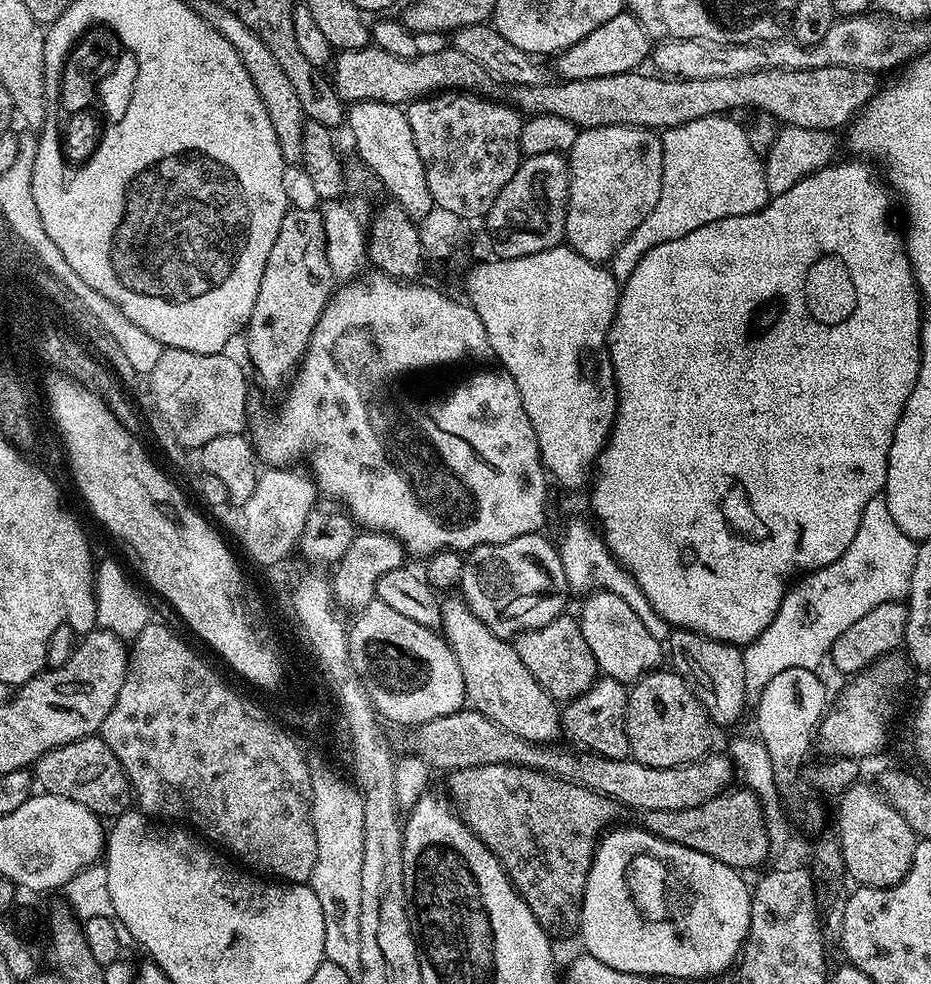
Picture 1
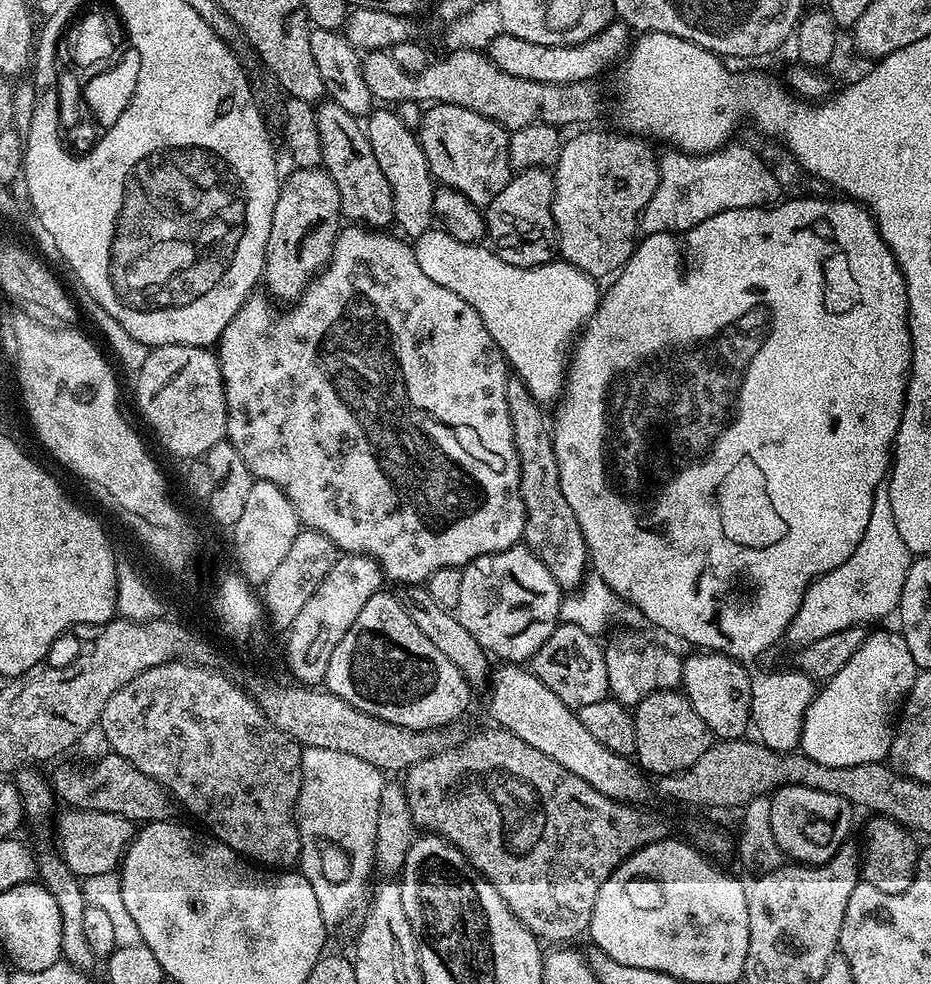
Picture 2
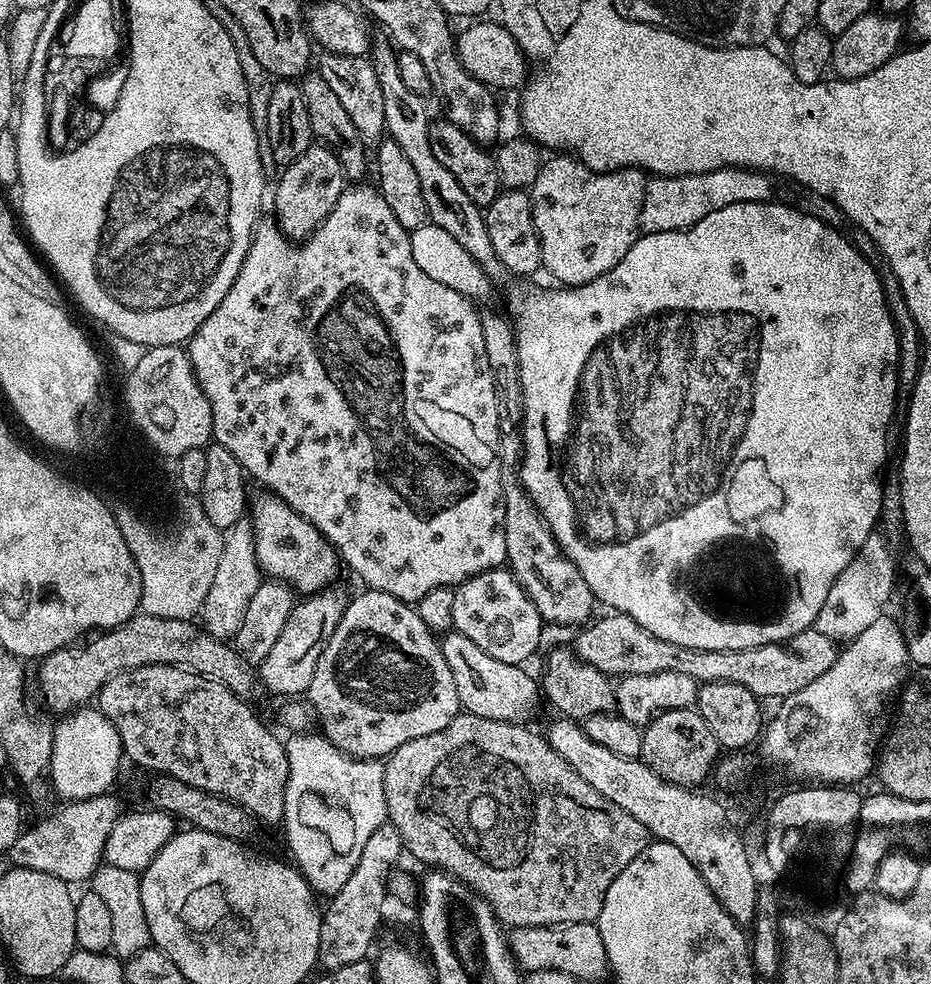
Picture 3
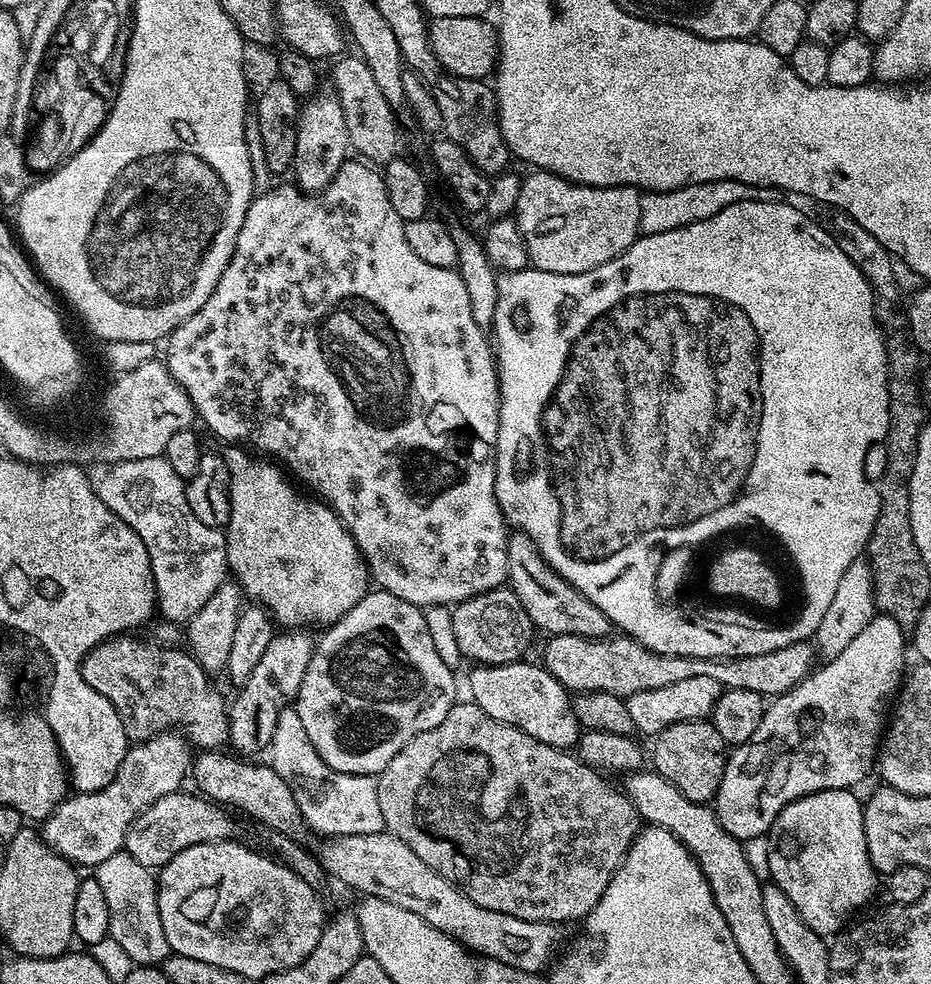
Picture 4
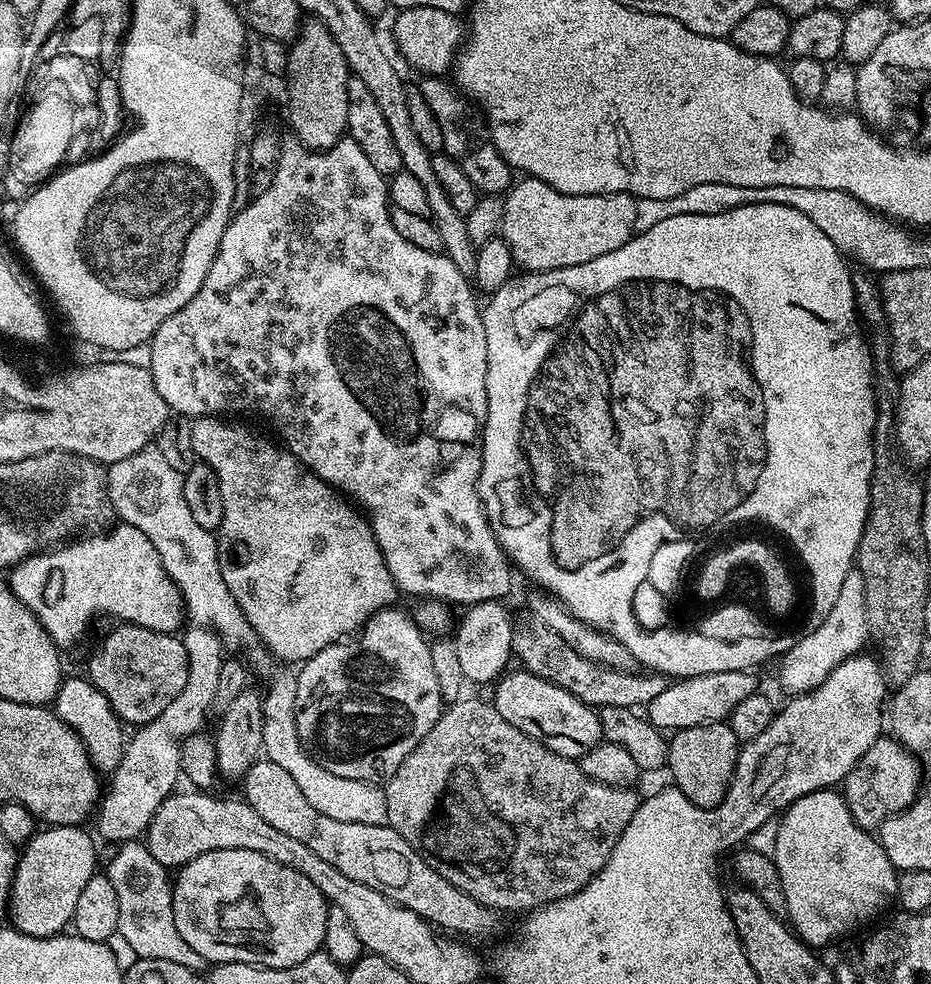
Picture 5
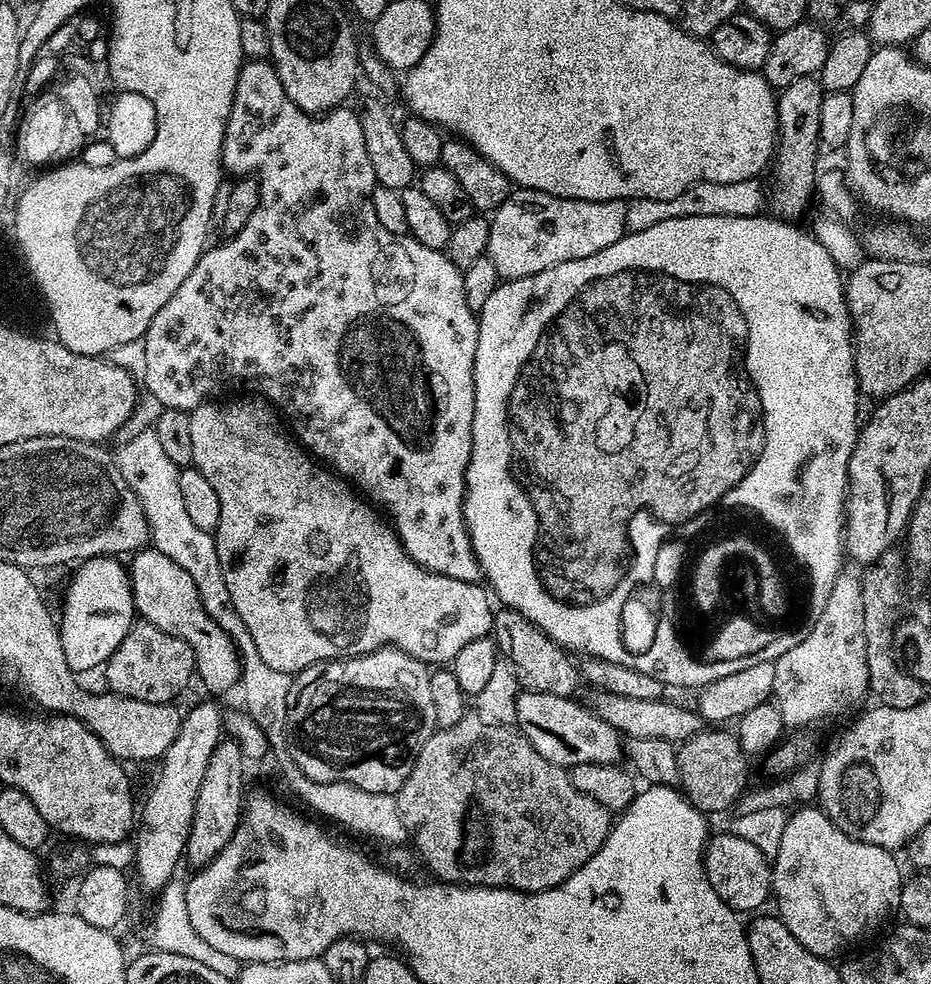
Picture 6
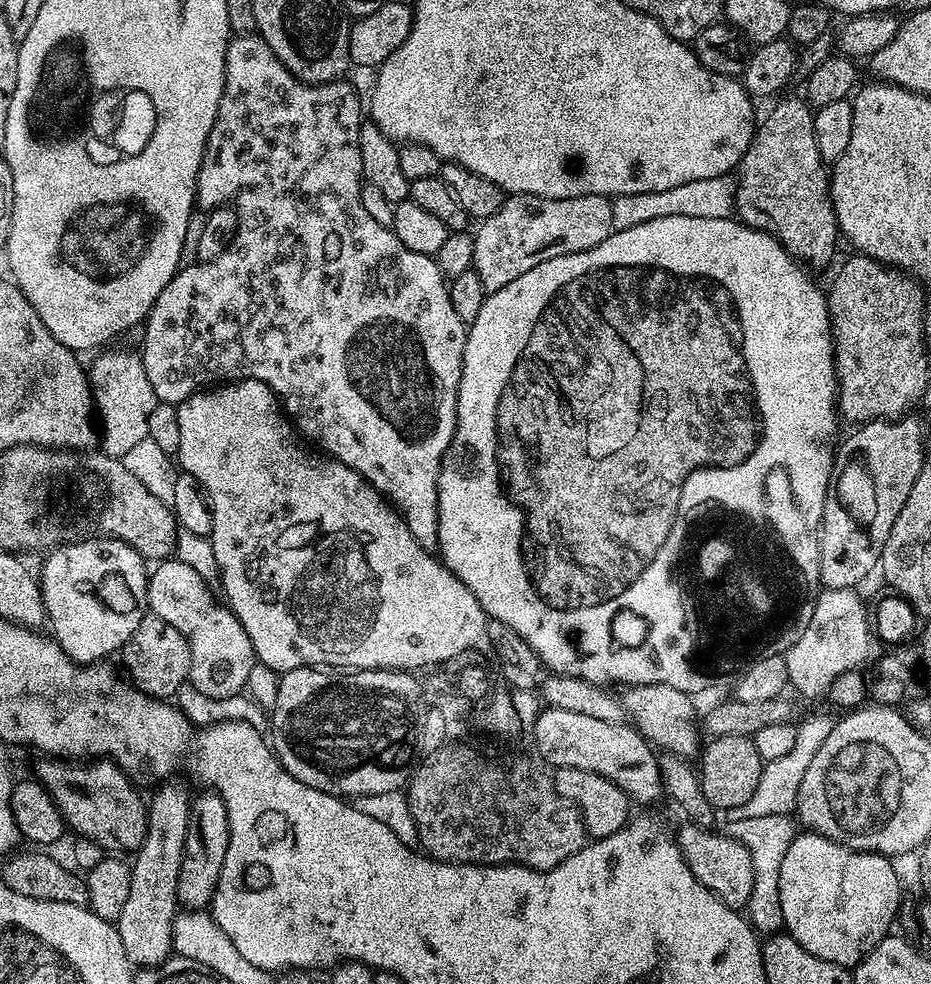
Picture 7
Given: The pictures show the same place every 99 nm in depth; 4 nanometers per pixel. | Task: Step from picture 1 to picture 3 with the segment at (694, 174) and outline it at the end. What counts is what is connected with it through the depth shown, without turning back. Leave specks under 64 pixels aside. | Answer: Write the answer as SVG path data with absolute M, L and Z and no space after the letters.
M719 168L685 176L653 175L642 202L640 232L677 232L702 222L706 214L714 214L714 210L722 210L722 206L734 206L734 202L758 202L765 195L768 180L765 173L750 168Z

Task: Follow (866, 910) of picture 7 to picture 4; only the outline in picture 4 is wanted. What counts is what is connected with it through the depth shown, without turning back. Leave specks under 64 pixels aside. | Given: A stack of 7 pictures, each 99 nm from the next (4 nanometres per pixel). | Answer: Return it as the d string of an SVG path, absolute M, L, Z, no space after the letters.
M835 788L796 799L779 812L768 834L771 881L790 898L803 921L825 938L837 935L851 921L850 916L873 896L880 879L866 850L863 803L856 794L851 789Z

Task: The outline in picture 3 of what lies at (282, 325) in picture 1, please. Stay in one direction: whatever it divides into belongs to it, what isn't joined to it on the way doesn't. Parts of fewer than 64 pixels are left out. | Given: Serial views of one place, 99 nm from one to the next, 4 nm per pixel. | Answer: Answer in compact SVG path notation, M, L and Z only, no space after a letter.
M313 142L297 160L279 173L274 185L275 219L289 240L299 242L324 221L330 210L334 210L334 202L338 202L346 187L346 177L337 153L323 142Z

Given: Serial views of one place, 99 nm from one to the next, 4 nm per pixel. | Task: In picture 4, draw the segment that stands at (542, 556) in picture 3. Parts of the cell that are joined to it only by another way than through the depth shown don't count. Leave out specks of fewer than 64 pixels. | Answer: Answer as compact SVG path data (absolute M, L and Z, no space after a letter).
M513 531L508 537L506 546L506 562L508 563L508 584L512 593L522 602L522 610L530 618L533 629L544 631L544 634L554 636L590 636L604 638L613 631L612 623L590 602L590 598L583 596L577 588L570 586L562 574L554 571L542 558L538 546L524 532Z

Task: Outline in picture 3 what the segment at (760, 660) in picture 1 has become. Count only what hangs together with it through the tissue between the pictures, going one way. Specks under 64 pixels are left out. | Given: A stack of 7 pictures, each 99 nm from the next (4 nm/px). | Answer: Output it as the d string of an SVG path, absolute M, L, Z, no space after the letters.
M874 531L866 542L854 554L850 566L838 574L834 586L830 586L830 594L826 594L826 602L822 602L822 610L818 610L815 627L831 640L847 642L853 640L866 626L878 622L878 618L885 615L884 607L896 588L896 556L892 553L893 545L887 535Z

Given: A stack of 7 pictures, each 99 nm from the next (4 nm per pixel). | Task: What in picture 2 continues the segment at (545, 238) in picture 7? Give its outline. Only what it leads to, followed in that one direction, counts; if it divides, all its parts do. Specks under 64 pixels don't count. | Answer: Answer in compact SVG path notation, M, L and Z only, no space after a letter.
M576 131L578 132L569 140L567 137L561 143L558 162L552 172L554 182L552 213L556 227L558 256L590 277L601 278L600 276L608 275L611 277L632 257L640 216L644 213L646 202L654 198L654 190L658 190L660 162L657 153L652 153L653 145L647 139L635 134L621 134L619 131L618 133Z

